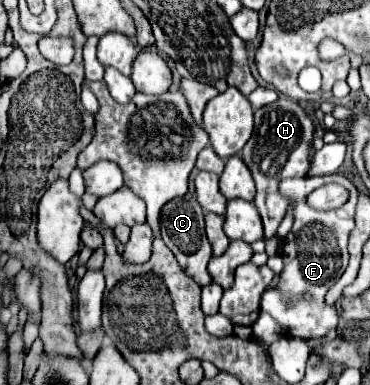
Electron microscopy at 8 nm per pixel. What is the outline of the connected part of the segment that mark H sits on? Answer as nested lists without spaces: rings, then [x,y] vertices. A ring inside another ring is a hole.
[[[284,95],[278,97],[278,101],[256,109],[254,111],[254,133],[248,139],[248,143],[242,149],[242,159],[252,171],[252,177],[256,181],[256,199],[254,205],[260,211],[262,223],[264,223],[264,237],[272,237],[286,215],[290,207],[290,199],[286,199],[278,191],[278,183],[286,177],[306,177],[310,169],[312,159],[312,139],[314,139],[314,121],[304,111],[304,107],[294,101],[286,99]]]

